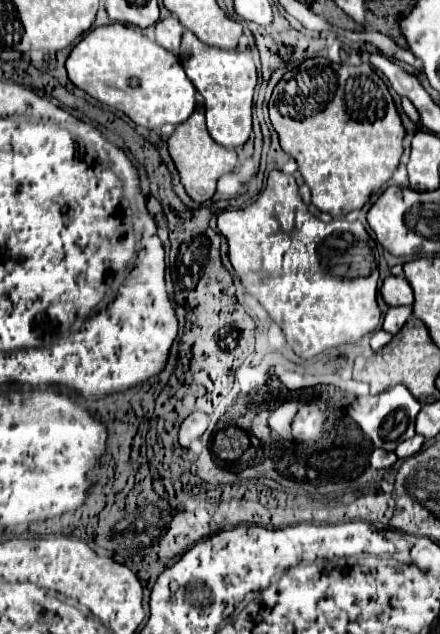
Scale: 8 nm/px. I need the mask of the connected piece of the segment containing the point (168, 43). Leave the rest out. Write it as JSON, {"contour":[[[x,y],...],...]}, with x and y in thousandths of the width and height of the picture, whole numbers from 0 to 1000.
{"contour":[[[380,27],[352,39],[352,65],[380,80],[407,87],[407,65],[416,55],[416,43],[402,27]]]}

